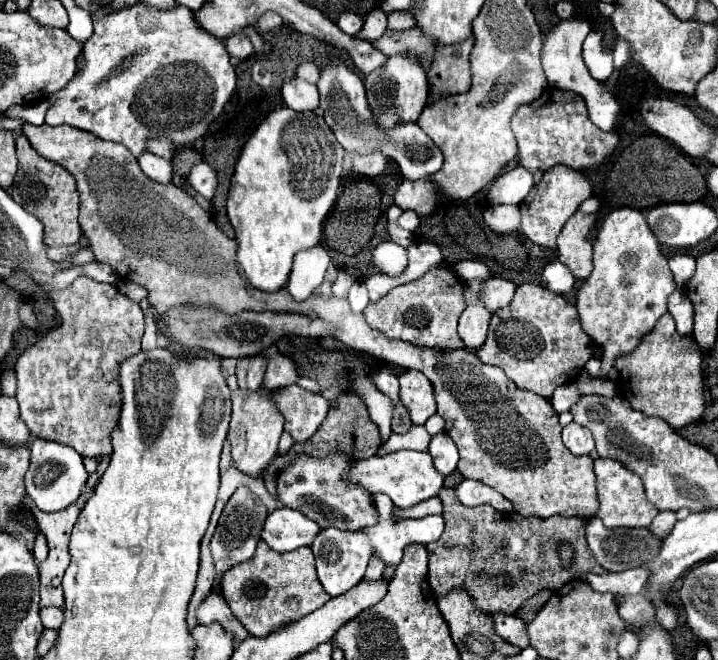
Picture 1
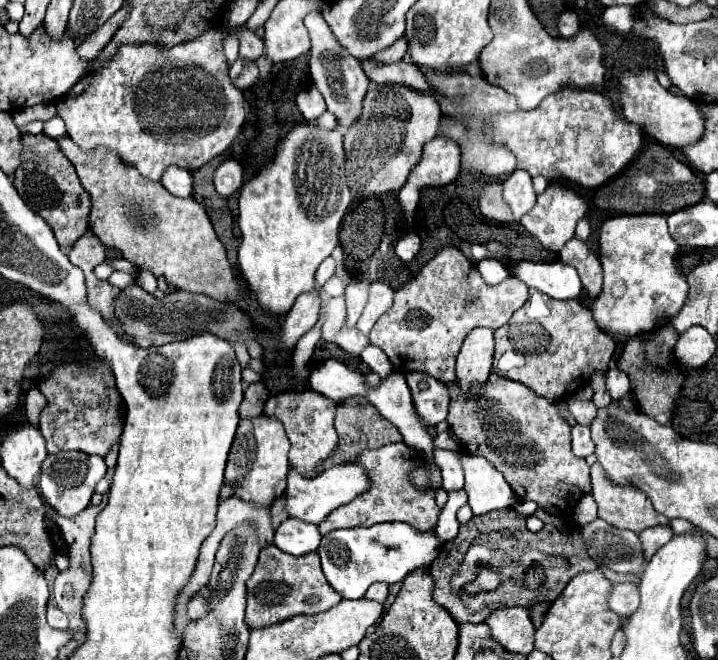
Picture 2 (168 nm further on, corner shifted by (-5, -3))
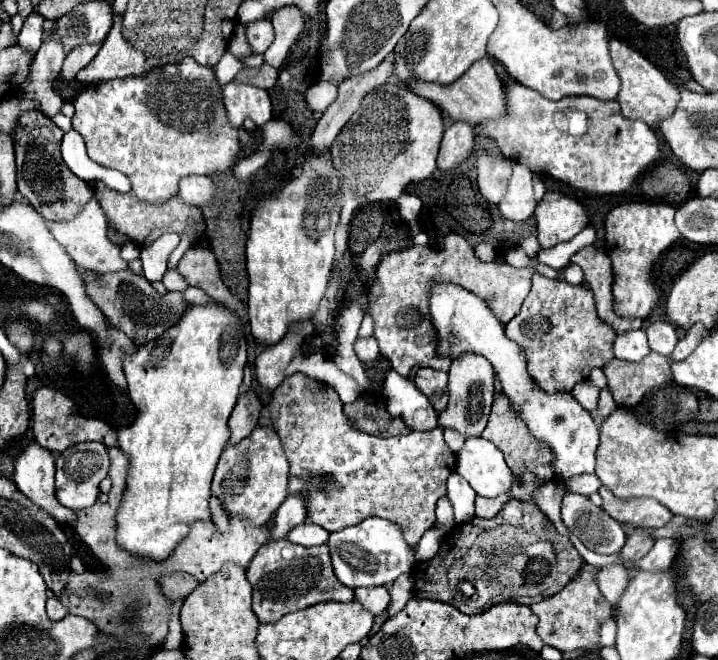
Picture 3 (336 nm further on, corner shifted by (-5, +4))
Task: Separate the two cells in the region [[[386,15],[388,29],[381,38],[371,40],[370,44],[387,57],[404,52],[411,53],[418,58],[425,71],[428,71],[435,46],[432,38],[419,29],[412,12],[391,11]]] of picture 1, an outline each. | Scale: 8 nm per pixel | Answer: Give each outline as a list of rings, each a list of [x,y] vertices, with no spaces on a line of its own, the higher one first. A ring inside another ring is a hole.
[[[391,11],[391,13],[387,13],[386,15],[388,20],[388,28],[394,30],[404,30],[416,25],[416,19],[412,12]]]
[[[417,25],[404,30],[388,28],[381,38],[371,40],[370,44],[387,57],[404,52],[411,53],[418,58],[425,71],[430,67],[435,46],[432,38],[425,35]]]

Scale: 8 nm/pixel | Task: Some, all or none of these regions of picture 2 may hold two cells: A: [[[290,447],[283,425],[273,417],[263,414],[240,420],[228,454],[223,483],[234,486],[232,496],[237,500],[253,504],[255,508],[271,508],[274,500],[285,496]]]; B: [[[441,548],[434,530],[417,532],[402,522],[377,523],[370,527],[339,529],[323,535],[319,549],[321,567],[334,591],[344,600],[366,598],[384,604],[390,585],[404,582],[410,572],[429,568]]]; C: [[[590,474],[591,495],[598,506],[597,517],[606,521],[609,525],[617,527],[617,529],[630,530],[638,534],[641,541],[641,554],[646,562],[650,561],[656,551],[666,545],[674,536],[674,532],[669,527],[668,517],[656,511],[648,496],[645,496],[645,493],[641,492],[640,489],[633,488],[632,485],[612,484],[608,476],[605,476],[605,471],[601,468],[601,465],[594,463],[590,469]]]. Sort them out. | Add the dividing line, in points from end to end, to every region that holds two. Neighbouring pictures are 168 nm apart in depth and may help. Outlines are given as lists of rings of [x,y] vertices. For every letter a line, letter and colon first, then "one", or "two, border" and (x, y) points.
A: one
B: two, border (387, 586), (384, 583), (374, 583), (365, 592), (364, 597)
C: two, border (668, 525), (650, 526), (644, 528), (638, 534)

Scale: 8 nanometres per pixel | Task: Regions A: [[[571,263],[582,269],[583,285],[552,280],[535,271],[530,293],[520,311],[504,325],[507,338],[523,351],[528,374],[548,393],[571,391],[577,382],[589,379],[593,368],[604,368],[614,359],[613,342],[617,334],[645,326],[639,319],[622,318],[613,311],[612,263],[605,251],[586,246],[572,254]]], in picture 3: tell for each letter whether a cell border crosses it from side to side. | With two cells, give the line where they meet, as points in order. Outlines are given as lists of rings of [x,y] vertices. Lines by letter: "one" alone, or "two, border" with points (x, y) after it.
A: two, border (584, 284), (593, 294), (597, 317), (617, 333)

